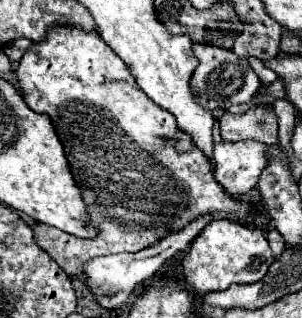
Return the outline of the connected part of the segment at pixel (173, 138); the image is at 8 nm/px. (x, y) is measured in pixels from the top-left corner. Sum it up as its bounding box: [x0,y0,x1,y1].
[16,24,250,282]

